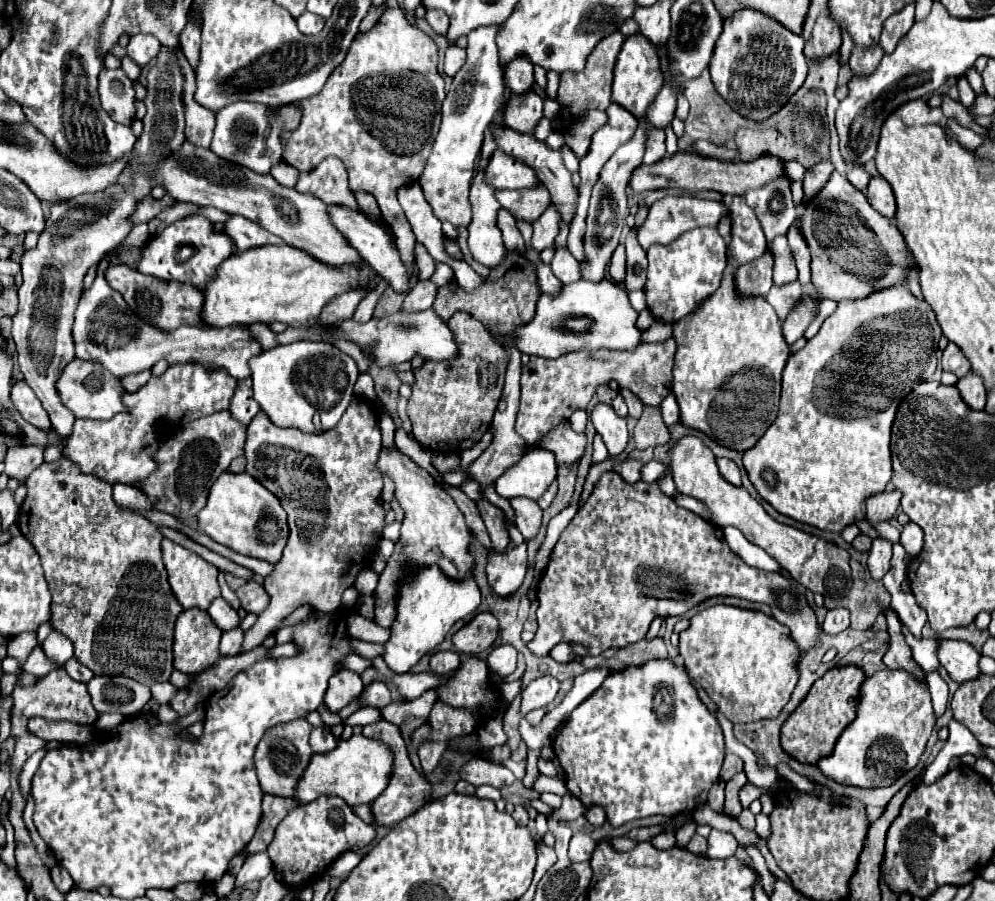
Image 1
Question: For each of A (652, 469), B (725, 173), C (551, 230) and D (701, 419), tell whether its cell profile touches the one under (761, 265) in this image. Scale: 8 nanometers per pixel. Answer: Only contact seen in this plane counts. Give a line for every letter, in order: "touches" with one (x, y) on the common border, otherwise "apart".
A: apart
B: apart
C: apart
D: touches (741, 291)

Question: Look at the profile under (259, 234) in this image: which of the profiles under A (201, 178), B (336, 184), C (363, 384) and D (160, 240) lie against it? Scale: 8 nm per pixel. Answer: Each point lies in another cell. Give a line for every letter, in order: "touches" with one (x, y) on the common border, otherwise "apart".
A: touches (258, 225)
B: apart
C: apart
D: touches (229, 236)

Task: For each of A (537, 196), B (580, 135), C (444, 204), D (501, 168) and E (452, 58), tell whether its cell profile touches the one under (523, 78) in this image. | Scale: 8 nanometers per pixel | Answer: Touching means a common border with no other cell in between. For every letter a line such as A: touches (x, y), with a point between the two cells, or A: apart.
A: apart
B: apart
C: touches (504, 76)
D: apart
E: apart

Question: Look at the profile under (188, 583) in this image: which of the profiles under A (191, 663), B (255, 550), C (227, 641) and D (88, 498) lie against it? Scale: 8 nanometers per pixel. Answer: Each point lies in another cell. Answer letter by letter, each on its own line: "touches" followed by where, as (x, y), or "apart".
A: touches (196, 607)
B: apart
C: apart
D: touches (167, 576)

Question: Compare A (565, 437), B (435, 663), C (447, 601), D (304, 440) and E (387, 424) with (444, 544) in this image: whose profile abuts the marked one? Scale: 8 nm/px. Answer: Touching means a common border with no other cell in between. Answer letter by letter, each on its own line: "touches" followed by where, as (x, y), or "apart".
A: apart
B: apart
C: touches (419, 566)
D: touches (376, 463)
E: touches (389, 447)

